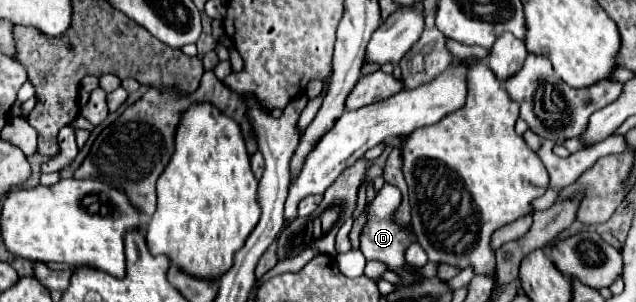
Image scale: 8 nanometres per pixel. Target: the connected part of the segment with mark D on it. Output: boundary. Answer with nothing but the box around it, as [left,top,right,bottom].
[361,184,421,286]

